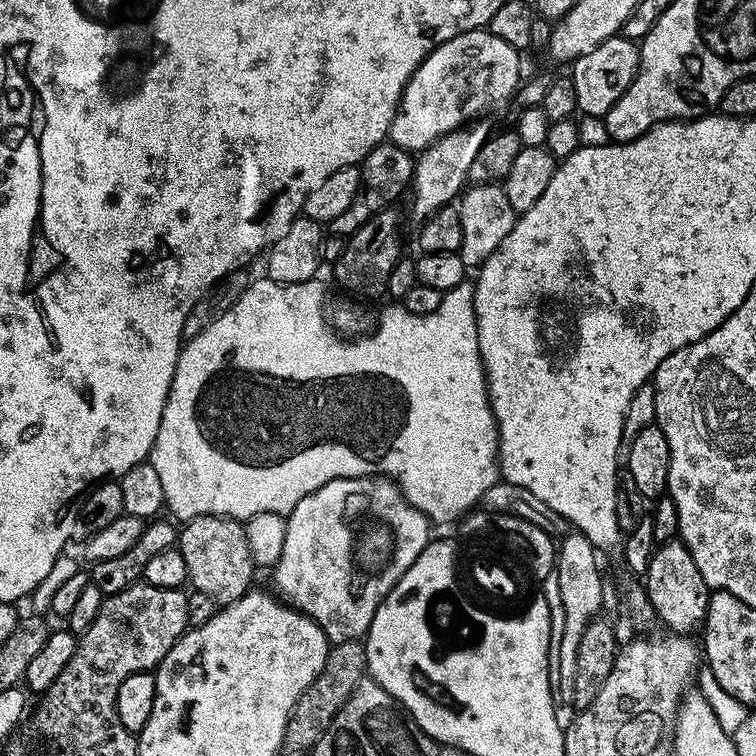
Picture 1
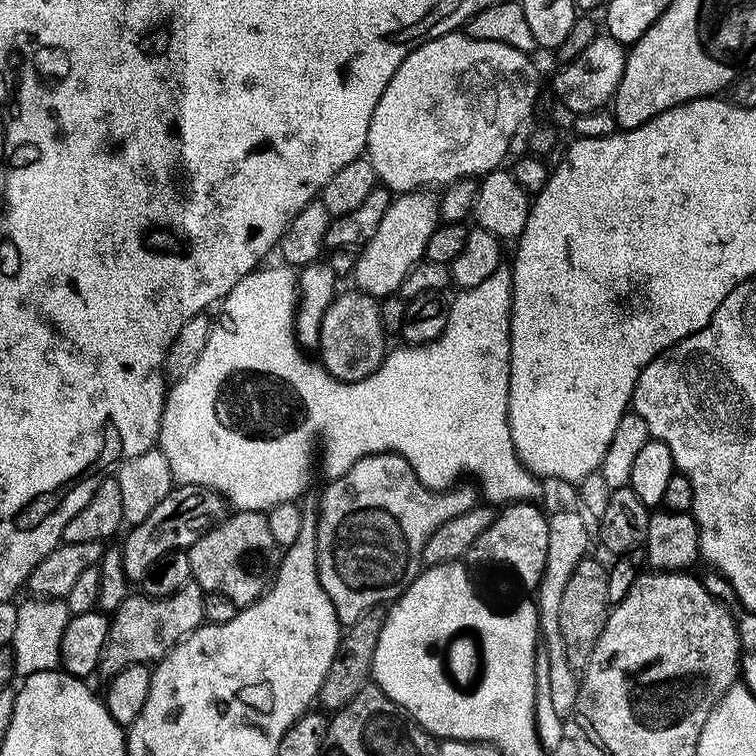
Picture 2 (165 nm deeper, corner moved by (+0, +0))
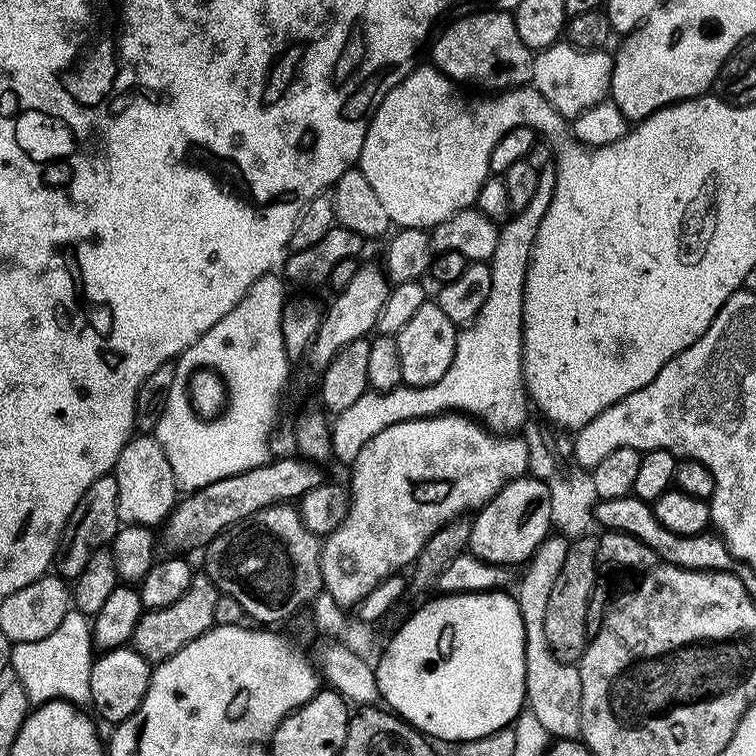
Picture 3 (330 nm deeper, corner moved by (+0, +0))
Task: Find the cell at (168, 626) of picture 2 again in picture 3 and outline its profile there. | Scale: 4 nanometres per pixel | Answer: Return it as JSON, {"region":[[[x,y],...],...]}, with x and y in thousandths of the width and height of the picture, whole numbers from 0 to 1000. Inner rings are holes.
{"region":[[[259,759],[254,763],[251,780],[230,796],[230,802],[204,804],[192,808],[185,816],[183,828],[177,828],[177,839],[172,848],[173,856],[189,865],[197,876],[210,876],[235,865],[241,854],[257,849],[267,839],[272,839],[287,824],[284,817],[284,802],[288,792],[286,776],[274,759]]]}

